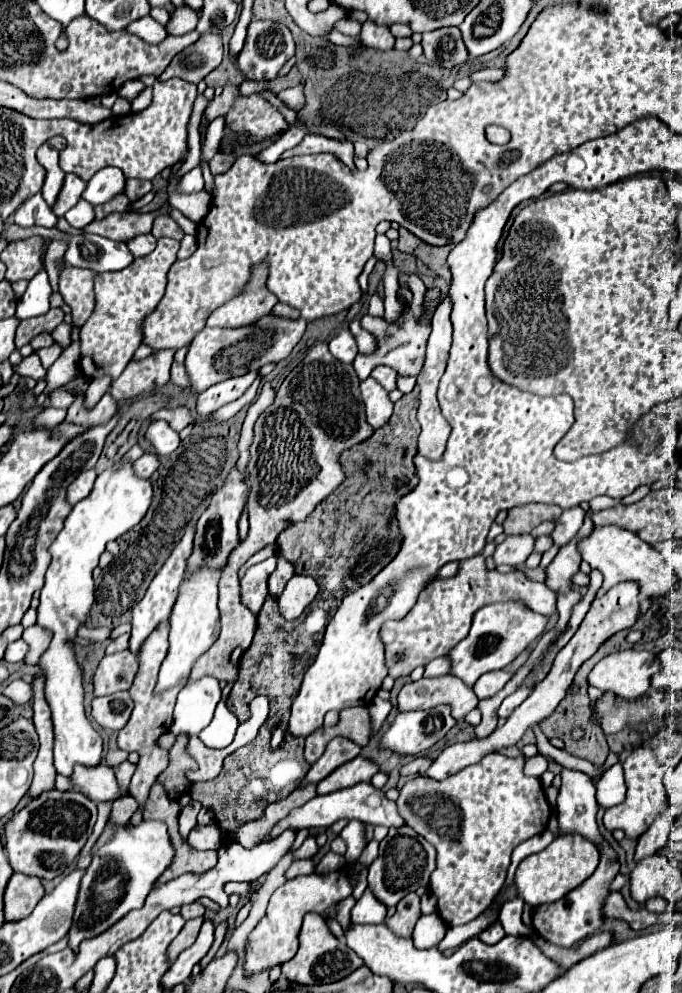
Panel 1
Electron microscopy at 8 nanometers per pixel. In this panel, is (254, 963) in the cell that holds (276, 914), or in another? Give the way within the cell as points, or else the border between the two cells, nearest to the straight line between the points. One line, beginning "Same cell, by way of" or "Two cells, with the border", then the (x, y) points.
Same cell, by way of (271, 941)

